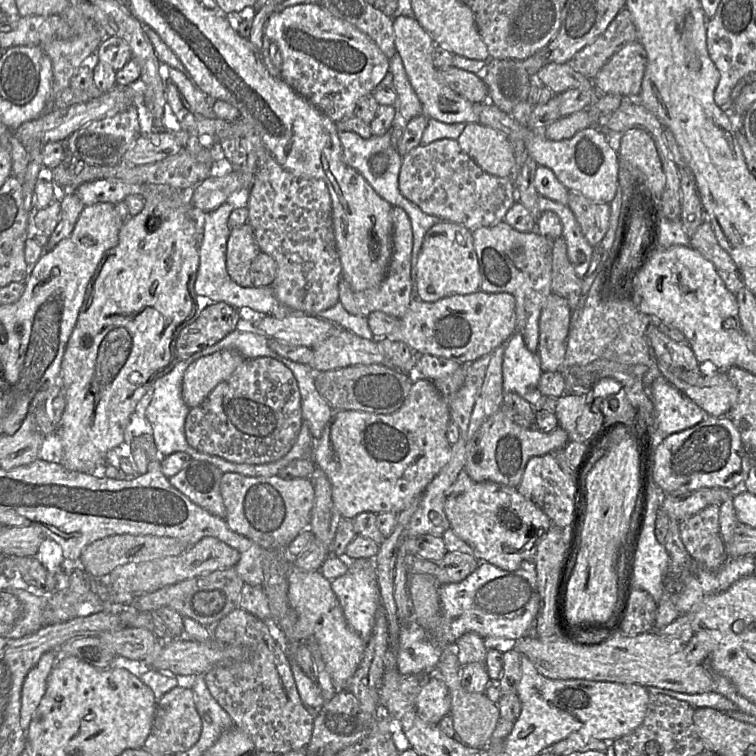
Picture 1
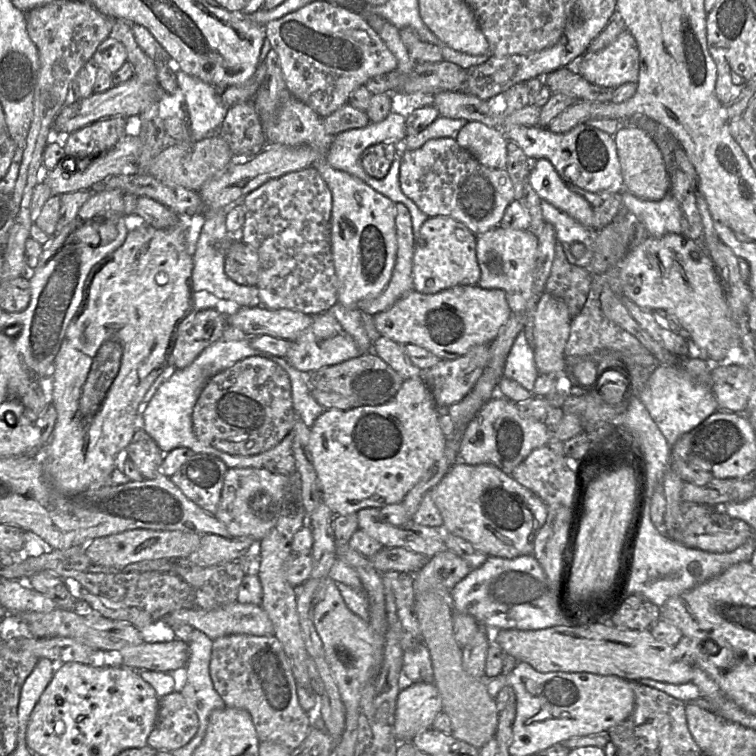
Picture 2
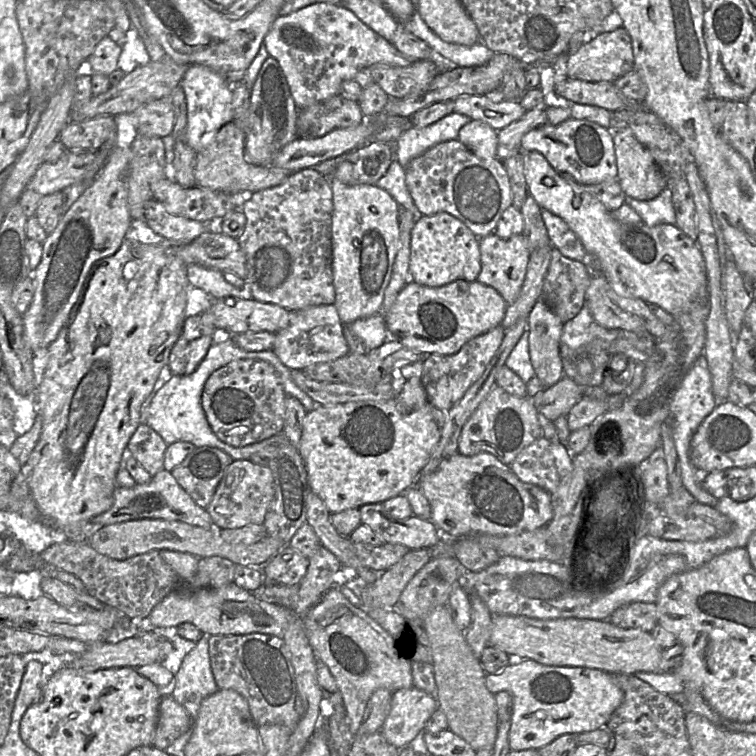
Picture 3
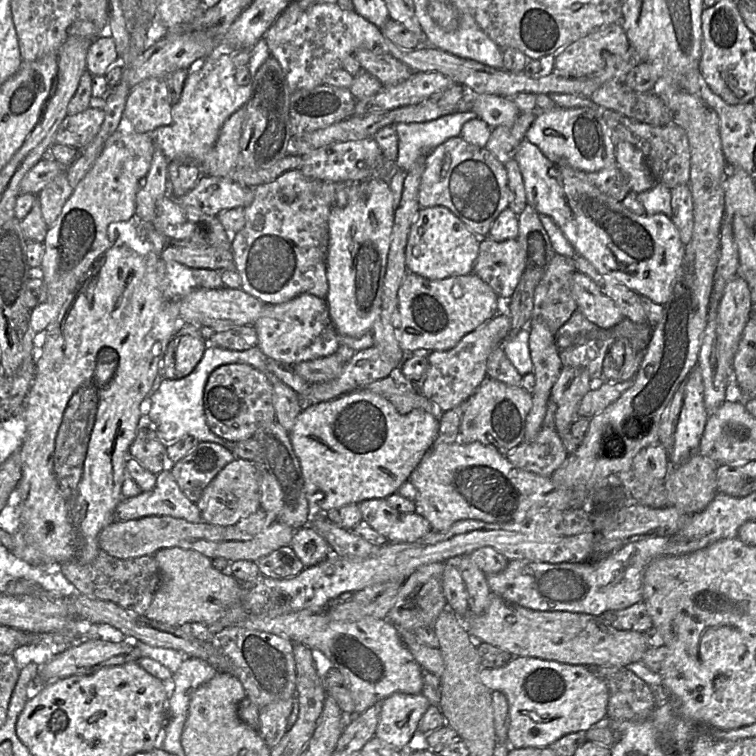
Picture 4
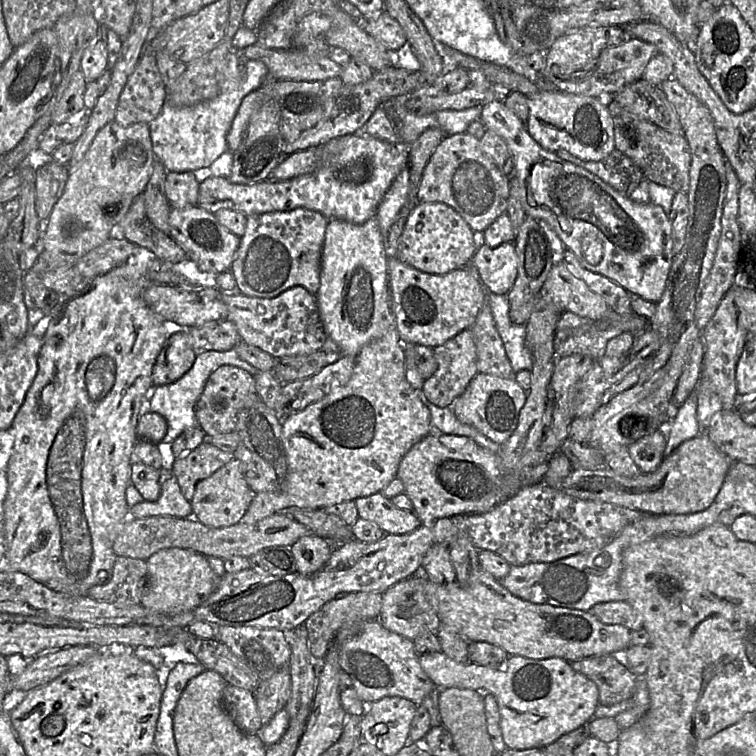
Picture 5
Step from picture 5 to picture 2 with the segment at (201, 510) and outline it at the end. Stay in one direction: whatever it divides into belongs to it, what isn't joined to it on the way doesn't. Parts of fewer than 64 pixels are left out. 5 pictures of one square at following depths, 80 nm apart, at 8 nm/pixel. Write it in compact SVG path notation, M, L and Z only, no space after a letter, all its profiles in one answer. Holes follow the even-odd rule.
M228 468L215 517L226 526L232 537L251 537L260 542L276 524L287 482L288 476L271 473L265 468Z

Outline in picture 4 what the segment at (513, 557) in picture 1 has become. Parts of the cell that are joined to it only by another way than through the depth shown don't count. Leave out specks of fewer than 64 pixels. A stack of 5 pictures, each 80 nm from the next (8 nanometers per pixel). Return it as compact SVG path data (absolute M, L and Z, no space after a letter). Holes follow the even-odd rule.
M480 442L439 444L432 446L420 463L412 471L409 480L416 490L415 505L430 523L432 530L447 531L460 520L479 520L486 523L508 523L522 520L533 506L544 506L560 510L573 509L569 506L569 490L553 482L551 477L544 477L517 468L496 449Z

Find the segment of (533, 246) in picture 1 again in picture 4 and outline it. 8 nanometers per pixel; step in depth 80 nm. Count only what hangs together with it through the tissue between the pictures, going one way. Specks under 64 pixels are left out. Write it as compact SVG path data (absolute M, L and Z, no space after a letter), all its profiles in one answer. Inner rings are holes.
M489 237L481 238L473 273L487 283L500 299L507 301L514 293L525 267L525 254L517 239L497 242Z

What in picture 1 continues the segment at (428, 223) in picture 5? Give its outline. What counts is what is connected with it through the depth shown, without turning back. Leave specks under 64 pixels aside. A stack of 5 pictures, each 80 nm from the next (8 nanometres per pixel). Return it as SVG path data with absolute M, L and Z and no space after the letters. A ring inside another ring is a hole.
M441 221L425 234L416 264L418 299L436 302L452 295L472 294L480 290L481 275L473 245L472 232L463 225Z

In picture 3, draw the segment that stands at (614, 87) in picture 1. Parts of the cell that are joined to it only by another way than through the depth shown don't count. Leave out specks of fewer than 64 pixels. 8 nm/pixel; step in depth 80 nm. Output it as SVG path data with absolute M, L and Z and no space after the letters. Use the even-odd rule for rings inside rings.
M624 27L603 32L568 54L567 77L587 82L615 82L635 67L632 41Z

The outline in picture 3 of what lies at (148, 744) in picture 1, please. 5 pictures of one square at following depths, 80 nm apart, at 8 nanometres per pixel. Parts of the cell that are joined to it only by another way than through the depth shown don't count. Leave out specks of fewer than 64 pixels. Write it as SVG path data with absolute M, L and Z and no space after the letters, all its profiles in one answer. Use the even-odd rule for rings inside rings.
M171 694L163 695L152 746L165 750L187 732L191 724L191 716L185 708Z

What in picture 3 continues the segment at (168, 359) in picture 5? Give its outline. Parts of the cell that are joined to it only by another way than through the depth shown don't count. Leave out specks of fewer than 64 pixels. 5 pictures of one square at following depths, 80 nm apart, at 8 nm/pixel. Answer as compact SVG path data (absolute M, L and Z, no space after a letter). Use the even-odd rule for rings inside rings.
M202 314L186 317L169 355L168 367L173 375L191 374L216 339L216 328L204 323Z

